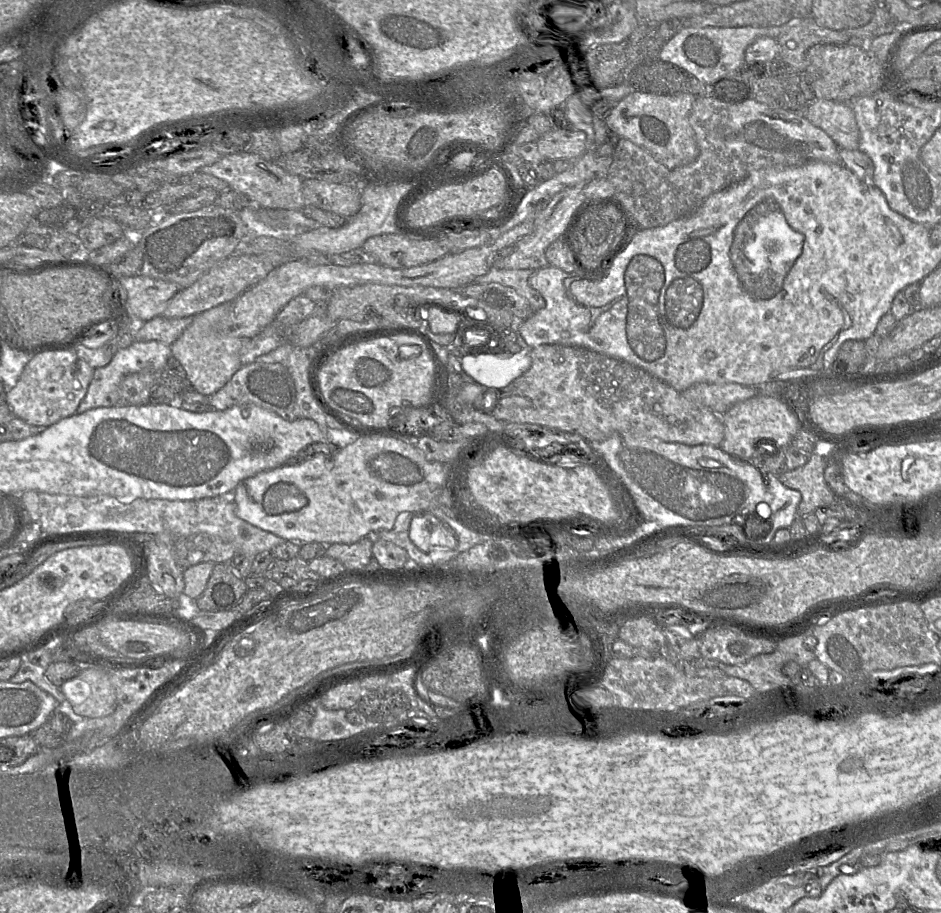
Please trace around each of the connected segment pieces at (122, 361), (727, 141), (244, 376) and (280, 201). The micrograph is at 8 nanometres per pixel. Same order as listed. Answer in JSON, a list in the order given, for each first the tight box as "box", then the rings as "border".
[{"box":[75,340,171,414],"border":[[[155,340],[134,341],[124,349],[118,349],[111,361],[102,367],[94,368],[92,380],[86,395],[80,402],[75,414],[98,407],[109,407],[120,404],[120,383],[123,378],[131,373],[141,370],[154,370],[157,374],[166,368],[166,363],[171,356],[169,345]]]},{"box":[601,96,841,232],"border":[[[697,96],[693,102],[689,123],[695,133],[699,155],[693,162],[675,168],[664,166],[648,151],[630,140],[610,135],[613,156],[606,177],[613,185],[614,195],[601,199],[612,202],[635,232],[637,229],[665,226],[691,214],[710,195],[742,181],[757,170],[771,166],[800,166],[816,161],[841,164],[839,147],[835,141],[801,113],[772,109],[752,97],[740,103],[728,103],[713,96]]]},{"box":[209,361,298,420],"border":[[[258,361],[242,365],[221,389],[209,396],[209,407],[215,410],[225,410],[232,406],[245,404],[271,410],[285,420],[298,418],[296,417],[295,384],[287,368],[279,363]]]},{"box":[200,151,305,210],"border":[[[251,151],[224,155],[200,171],[226,181],[230,189],[246,195],[256,207],[285,210],[302,210],[305,207],[303,179],[287,172],[276,161],[266,160]]]}]

